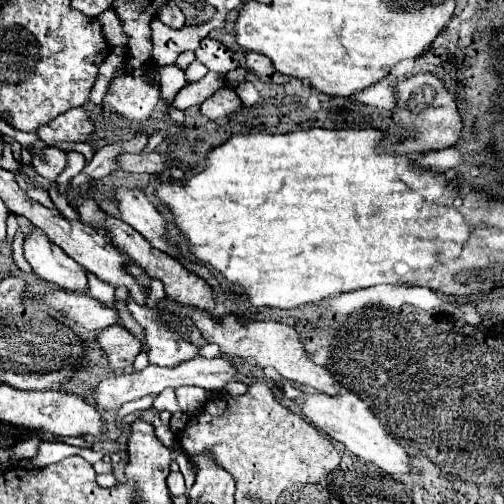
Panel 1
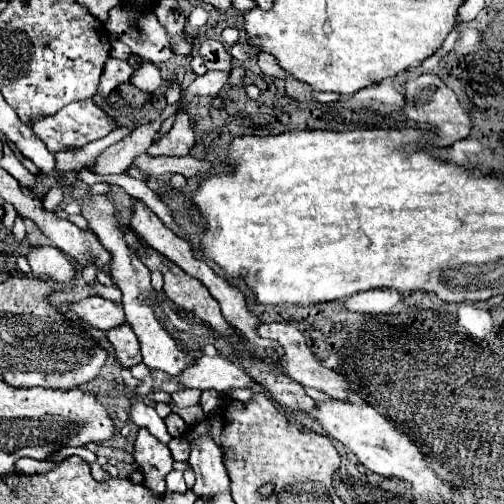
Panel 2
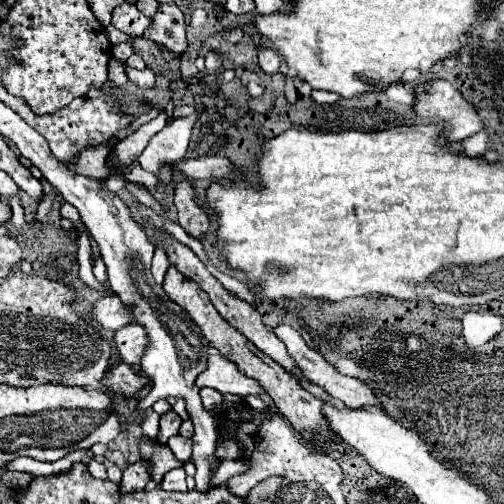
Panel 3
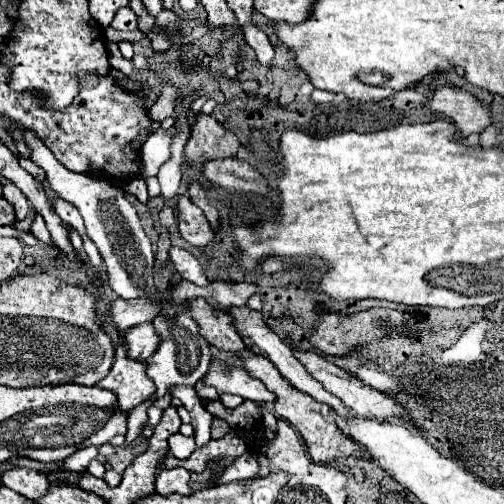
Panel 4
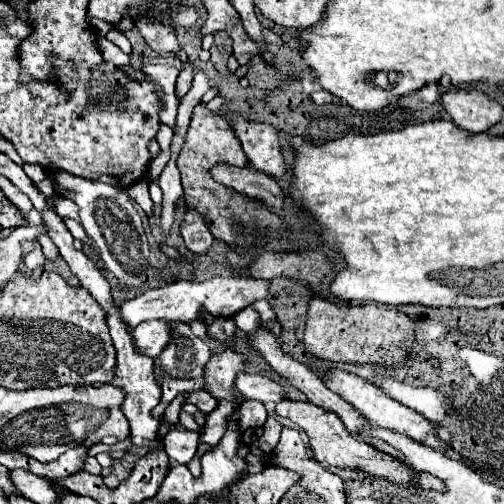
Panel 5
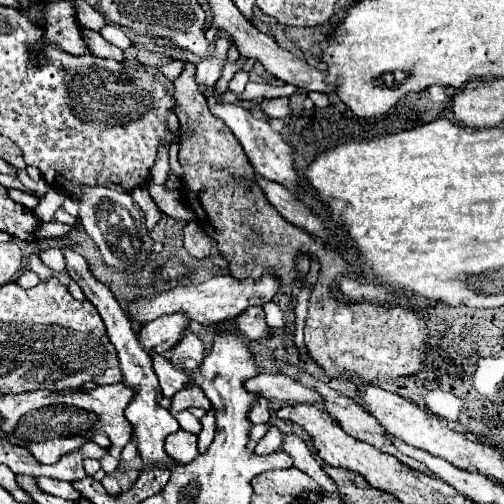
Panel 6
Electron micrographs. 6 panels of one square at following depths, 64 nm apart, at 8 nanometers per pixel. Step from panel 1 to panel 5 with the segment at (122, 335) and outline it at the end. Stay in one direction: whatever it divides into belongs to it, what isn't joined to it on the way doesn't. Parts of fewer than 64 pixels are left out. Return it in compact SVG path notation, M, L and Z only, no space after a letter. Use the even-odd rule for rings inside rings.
M148 320L138 324L132 330L132 338L136 348L146 356L160 356L160 352L168 346L172 334L172 326L166 320Z

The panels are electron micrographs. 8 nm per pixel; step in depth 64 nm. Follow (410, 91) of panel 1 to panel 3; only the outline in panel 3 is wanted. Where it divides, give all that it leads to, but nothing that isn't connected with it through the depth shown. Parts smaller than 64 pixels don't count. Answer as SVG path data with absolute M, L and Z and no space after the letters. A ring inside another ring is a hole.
M434 80L434 82L426 82L426 84L420 84L416 88L416 106L414 106L414 112L418 116L430 116L430 118L436 118L438 122L442 122L446 126L446 138L448 142L462 142L464 138L476 134L478 130L482 130L484 122L482 118L478 116L476 108L472 102L468 102L450 82L446 80Z

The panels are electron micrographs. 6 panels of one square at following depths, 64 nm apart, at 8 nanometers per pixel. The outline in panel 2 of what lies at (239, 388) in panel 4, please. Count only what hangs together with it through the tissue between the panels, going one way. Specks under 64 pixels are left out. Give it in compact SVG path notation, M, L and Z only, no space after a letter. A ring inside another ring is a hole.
M202 356L202 360L188 368L188 372L180 374L180 382L198 390L214 388L222 394L252 386L252 378L238 364L222 356Z

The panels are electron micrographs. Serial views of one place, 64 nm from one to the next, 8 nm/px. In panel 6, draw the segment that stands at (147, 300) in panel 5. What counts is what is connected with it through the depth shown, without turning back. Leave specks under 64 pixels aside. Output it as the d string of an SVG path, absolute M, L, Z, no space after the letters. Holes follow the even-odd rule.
M268 268L262 274L262 278L258 278L258 280L254 280L254 278L238 280L238 278L232 278L232 276L214 276L208 282L202 282L198 286L196 284L176 286L168 292L162 292L162 294L156 292L152 298L146 298L146 300L132 304L130 314L140 322L150 322L150 320L156 320L160 316L168 316L168 314L180 312L180 310L186 312L190 320L196 320L200 324L216 324L216 322L224 322L224 320L234 320L246 308L266 304L276 296L280 280L274 272L276 272L276 268Z

